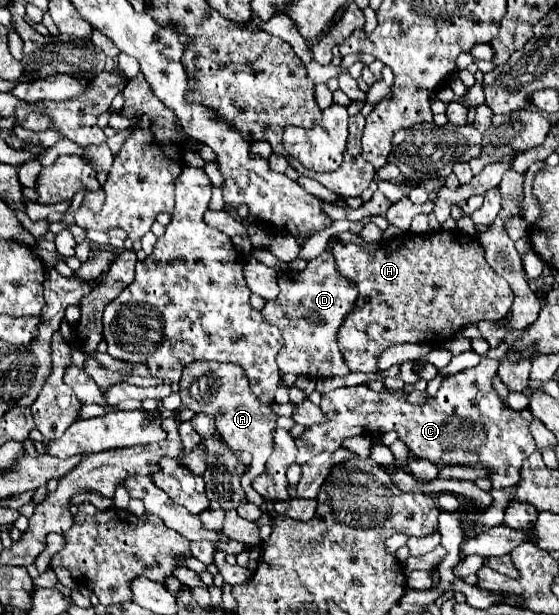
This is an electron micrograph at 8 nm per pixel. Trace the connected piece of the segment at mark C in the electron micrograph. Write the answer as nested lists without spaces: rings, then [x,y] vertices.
[[[484,357],[474,369],[466,369],[462,373],[444,377],[436,399],[428,399],[426,405],[410,405],[406,403],[400,395],[390,393],[388,389],[376,393],[368,387],[356,385],[356,387],[342,387],[342,389],[334,389],[326,395],[322,395],[322,411],[324,415],[330,419],[324,425],[314,425],[310,427],[302,437],[296,439],[298,445],[298,457],[296,463],[304,463],[308,459],[312,459],[314,455],[322,453],[322,451],[336,451],[342,447],[342,441],[346,437],[352,435],[368,435],[368,437],[376,437],[376,435],[384,435],[386,431],[396,431],[400,441],[418,457],[428,459],[432,463],[448,463],[448,465],[486,465],[490,467],[492,475],[490,481],[494,485],[494,489],[504,489],[510,485],[516,485],[520,479],[520,465],[524,463],[524,459],[528,459],[534,451],[536,451],[536,443],[534,437],[528,429],[530,421],[532,421],[532,413],[528,409],[524,411],[514,411],[510,407],[506,407],[502,403],[502,399],[498,397],[498,393],[492,387],[492,379],[496,377],[496,371],[500,367],[500,359],[490,359]]]

